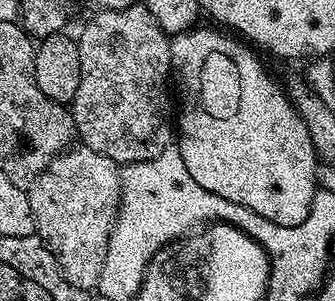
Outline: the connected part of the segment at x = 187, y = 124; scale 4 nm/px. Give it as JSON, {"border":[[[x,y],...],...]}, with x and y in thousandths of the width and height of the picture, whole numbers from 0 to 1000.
{"border":[[[612,80],[588,83],[567,100],[546,100],[540,113],[510,130],[513,143],[513,226],[519,259],[537,269],[537,326],[531,312],[531,502],[537,525],[552,545],[552,571],[579,591],[588,611],[603,611],[615,638],[639,638],[639,651],[675,651],[675,664],[699,664],[833,751],[875,751],[901,744],[925,704],[925,678],[937,664],[943,635],[943,558],[949,515],[937,478],[925,465],[925,439],[901,399],[901,385],[878,359],[878,346],[860,329],[851,289],[824,276],[824,259],[788,223],[788,206],[773,193],[779,183],[761,163],[743,159],[725,136],[684,120],[666,96],[630,100]]]}

